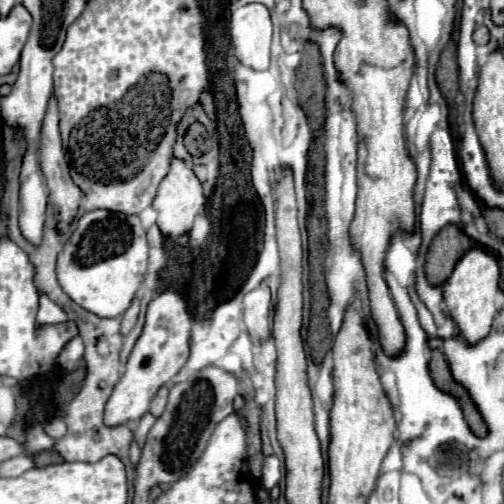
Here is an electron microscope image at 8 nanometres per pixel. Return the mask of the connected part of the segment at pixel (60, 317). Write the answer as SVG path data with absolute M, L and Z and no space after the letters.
M39 292L39 312L37 312L37 330L43 326L57 326L69 322L69 316L53 302L47 294Z

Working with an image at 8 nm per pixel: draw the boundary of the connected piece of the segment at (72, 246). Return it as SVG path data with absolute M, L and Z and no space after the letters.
M93 210L77 220L77 228L57 258L57 280L63 292L81 308L101 316L117 318L133 302L147 272L149 244L139 216Z

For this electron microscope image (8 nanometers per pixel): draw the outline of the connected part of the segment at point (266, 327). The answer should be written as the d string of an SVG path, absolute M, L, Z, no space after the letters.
M263 282L259 288L249 292L243 300L245 306L245 324L253 340L267 340L271 336L269 310L271 310L271 292Z

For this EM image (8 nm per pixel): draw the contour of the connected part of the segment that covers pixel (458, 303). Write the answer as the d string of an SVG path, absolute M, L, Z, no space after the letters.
M471 248L455 266L451 278L443 284L443 302L457 324L461 338L475 346L491 332L491 322L497 314L495 296L499 292L499 264L493 254L483 248Z

